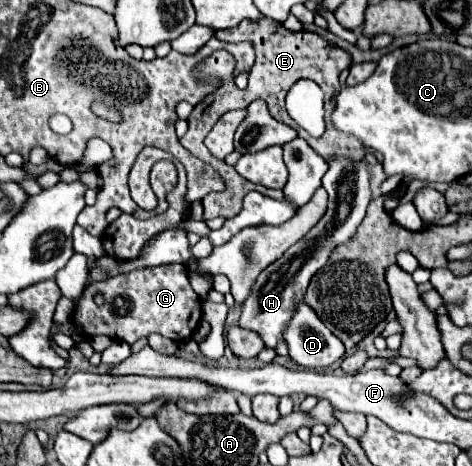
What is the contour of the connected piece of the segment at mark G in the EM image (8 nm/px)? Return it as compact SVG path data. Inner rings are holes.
M185 264L149 266L149 268L139 268L139 270L119 274L105 282L91 284L85 290L85 296L81 298L79 306L75 308L73 322L83 326L83 334L87 338L105 334L111 340L135 344L139 338L145 338L151 332L159 332L161 336L167 336L179 342L187 334L187 322L189 322L189 336L199 326L201 302L189 284ZM97 292L103 294L103 300L105 300L103 306L97 306L93 300Z

